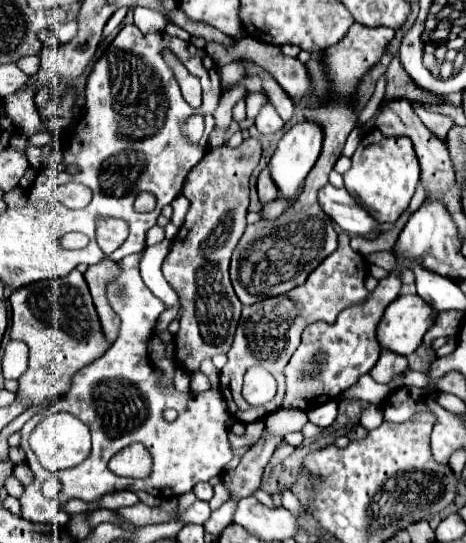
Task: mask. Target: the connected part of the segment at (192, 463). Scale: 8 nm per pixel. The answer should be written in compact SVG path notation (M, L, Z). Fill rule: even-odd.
M142 252L120 260L118 276L106 286L108 302L120 318L120 334L114 346L104 356L96 358L80 372L76 372L68 394L64 394L58 404L32 416L20 430L20 446L26 452L26 464L34 472L32 486L28 486L20 498L22 516L30 522L52 522L56 512L70 498L94 502L106 494L122 492L126 488L144 490L158 498L174 498L190 492L198 482L220 476L228 462L234 458L234 450L226 436L226 420L230 418L230 414L222 394L216 388L210 388L208 392L180 394L176 390L160 390L156 386L152 362L148 358L148 340L152 338L156 320L166 310L166 304L156 298L140 278L140 258ZM118 290L122 290L122 298L118 298ZM168 408L174 408L178 412L178 418L174 422L164 420L164 410ZM62 410L78 416L90 428L92 454L86 458L86 462L58 472L56 476L62 480L62 492L56 500L46 500L46 496L42 494L42 484L50 478L50 472L34 456L32 448L28 446L28 436L36 426L36 418L46 418ZM136 442L144 444L152 454L154 466L150 476L134 480L112 474L108 470L108 460L122 448Z

